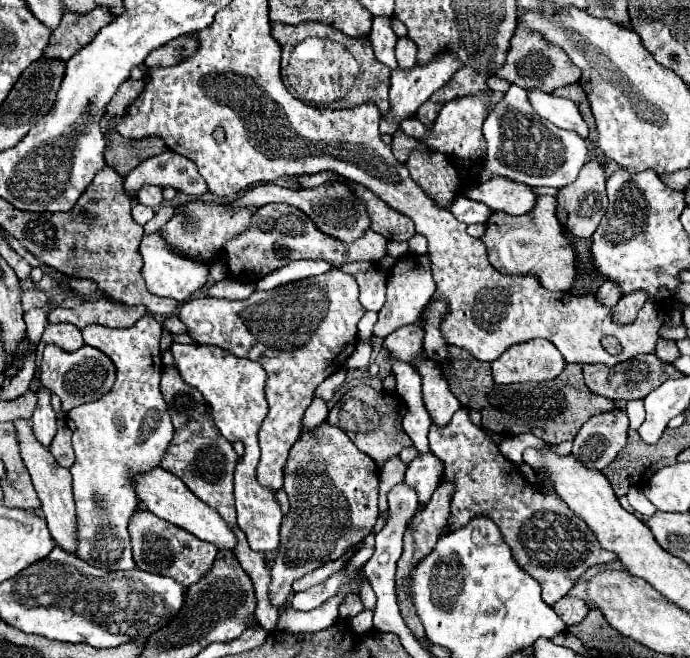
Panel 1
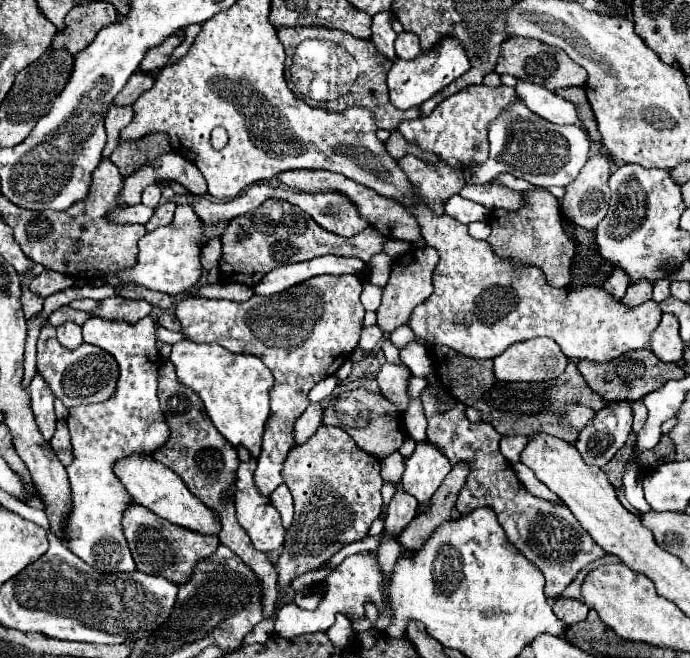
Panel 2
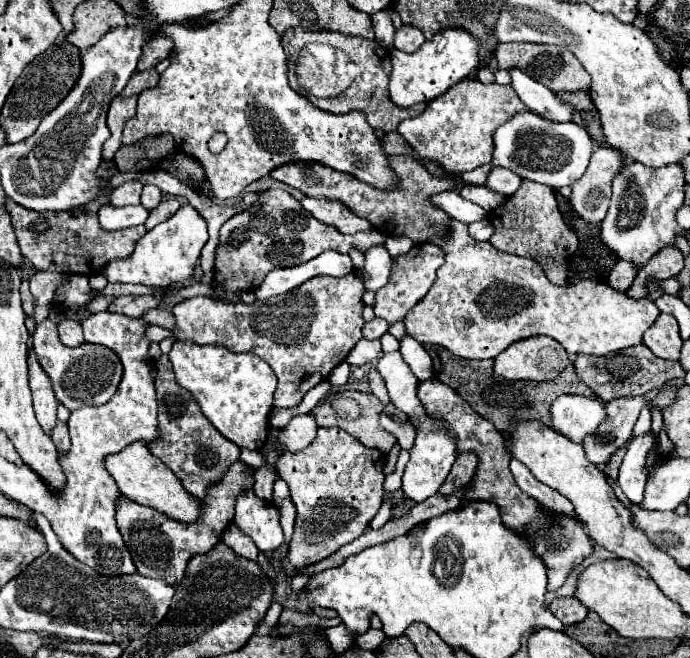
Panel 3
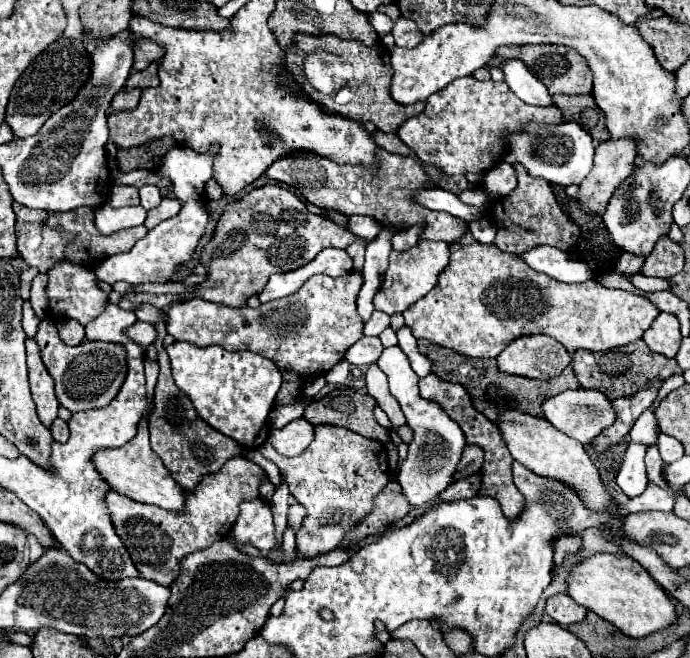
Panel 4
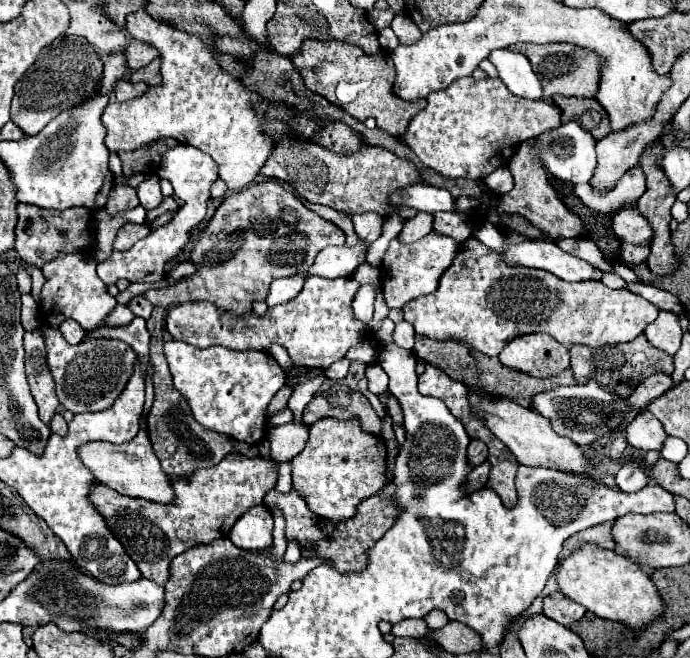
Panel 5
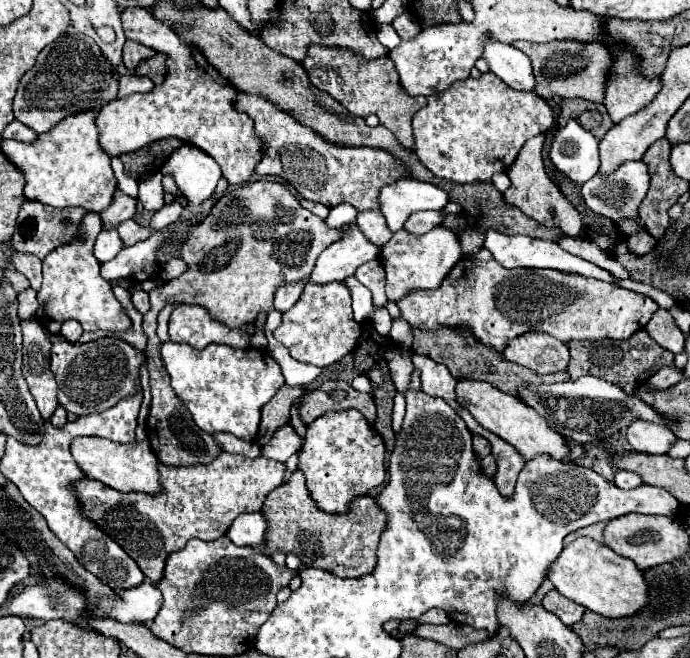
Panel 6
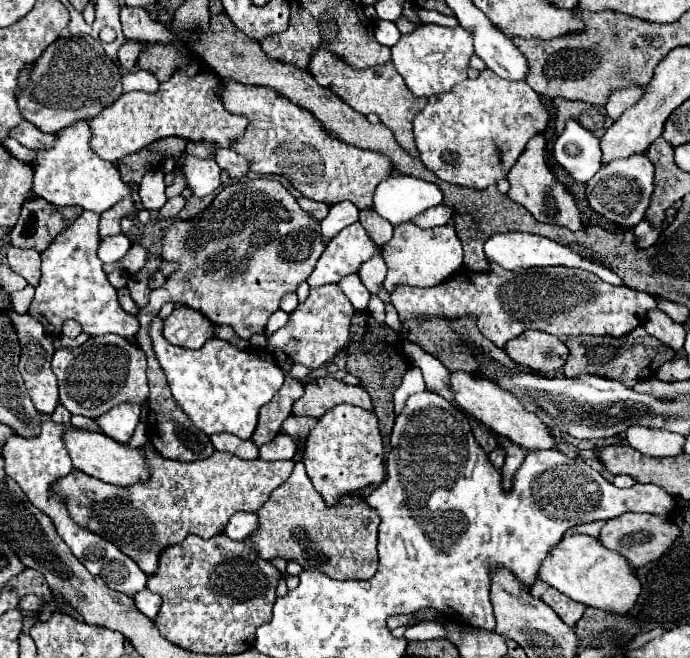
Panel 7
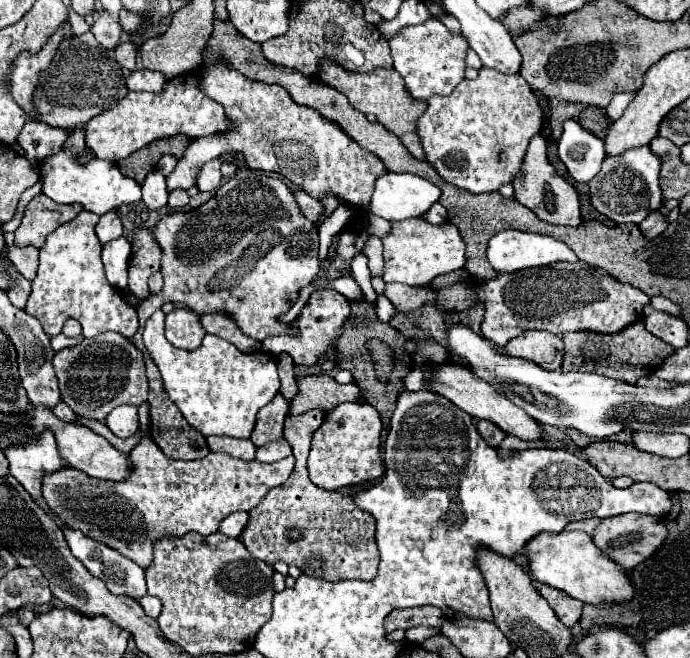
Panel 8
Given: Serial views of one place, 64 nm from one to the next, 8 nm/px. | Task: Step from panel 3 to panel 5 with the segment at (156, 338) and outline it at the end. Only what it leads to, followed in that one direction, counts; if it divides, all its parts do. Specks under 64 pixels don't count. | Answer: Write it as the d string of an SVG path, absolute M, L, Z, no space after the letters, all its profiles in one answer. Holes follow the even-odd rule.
M134 318L128 326L122 326L122 328L98 328L98 330L88 331L84 340L100 338L120 338L126 344L130 344L132 350L138 354L138 360L143 370L143 378L146 379L150 343L150 332L146 328L146 320Z

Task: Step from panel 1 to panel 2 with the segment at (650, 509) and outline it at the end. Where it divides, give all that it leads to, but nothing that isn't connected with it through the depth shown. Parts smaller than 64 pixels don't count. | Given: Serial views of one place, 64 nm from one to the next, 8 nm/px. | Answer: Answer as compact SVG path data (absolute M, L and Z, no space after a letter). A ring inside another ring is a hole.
M630 462L630 464L628 464L628 470L626 470L626 474L624 474L624 496L626 496L626 500L628 500L640 514L650 512L650 504L644 500L642 474L640 474L636 462Z

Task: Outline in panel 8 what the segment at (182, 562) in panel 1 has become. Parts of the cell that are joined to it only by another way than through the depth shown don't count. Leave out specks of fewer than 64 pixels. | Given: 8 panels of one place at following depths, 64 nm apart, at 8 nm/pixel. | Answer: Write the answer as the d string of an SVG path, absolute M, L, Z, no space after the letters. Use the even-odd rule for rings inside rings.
M144 402L138 410L140 428L144 436L140 444L130 452L134 462L134 472L124 482L96 480L88 474L70 468L58 470L44 478L44 500L54 516L66 526L82 530L90 538L104 542L106 546L128 556L138 566L148 568L152 564L154 542L166 536L184 536L186 532L198 532L202 536L214 534L220 522L236 512L250 512L260 504L270 488L276 488L288 480L294 470L294 456L288 456L274 464L264 464L258 460L238 460L228 454L210 452L202 460L182 462L172 460L154 446L148 434L148 404ZM84 498L92 500L92 508L84 510ZM100 502L100 506L96 506Z

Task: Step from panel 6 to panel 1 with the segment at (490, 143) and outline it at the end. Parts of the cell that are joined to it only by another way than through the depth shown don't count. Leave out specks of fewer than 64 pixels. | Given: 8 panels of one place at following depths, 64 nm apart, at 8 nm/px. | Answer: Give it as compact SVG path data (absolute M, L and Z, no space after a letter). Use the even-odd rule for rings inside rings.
M488 92L488 94L476 94L476 96L468 96L468 98L456 98L452 102L446 102L444 108L440 110L432 130L426 130L426 126L422 126L422 122L418 118L408 118L400 124L400 130L404 130L408 136L416 138L416 140L424 140L430 148L440 150L442 154L450 156L456 154L460 158L478 158L486 152L486 142L482 136L482 122L484 116L488 116L488 110L492 110L492 106L496 102L500 102L504 94L500 92Z

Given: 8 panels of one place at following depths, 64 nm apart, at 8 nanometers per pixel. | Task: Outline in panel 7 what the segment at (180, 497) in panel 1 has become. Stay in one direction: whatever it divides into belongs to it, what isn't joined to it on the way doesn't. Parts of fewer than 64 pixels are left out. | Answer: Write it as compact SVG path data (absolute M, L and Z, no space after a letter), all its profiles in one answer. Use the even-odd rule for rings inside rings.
M68 430L64 434L64 444L66 444L66 450L68 450L76 470L80 470L92 478L98 478L102 482L108 482L114 486L132 486L136 482L146 482L150 476L142 446L130 448L126 444L114 442L112 438L108 438L104 434L86 432L86 430Z

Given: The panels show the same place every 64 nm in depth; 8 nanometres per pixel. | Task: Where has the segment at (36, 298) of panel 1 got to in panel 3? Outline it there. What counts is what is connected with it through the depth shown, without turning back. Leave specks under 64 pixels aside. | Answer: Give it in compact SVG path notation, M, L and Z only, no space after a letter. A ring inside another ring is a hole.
M28 280L22 282L22 286L20 286L20 294L24 312L26 312L28 316L32 316L32 314L34 314L34 298L32 298L32 294L30 294L30 290L28 290Z

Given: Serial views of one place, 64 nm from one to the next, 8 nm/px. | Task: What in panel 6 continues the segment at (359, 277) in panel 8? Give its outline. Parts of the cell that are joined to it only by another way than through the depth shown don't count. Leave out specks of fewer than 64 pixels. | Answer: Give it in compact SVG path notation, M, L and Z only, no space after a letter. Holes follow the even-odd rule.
M376 308L372 322L374 322L374 328L376 328L376 332L378 332L380 336L388 336L388 334L390 334L392 318L390 318L390 314L388 314L386 308Z

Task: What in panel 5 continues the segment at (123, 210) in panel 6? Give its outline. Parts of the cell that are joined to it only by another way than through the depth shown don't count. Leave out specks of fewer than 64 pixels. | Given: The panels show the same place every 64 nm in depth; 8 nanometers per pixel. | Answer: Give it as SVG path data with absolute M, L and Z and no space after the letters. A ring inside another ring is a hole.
M116 184L112 188L112 194L108 196L108 204L106 204L106 210L110 214L116 214L120 210L132 210L136 208L140 202L138 202L138 196L136 196L136 190L130 188L130 186L120 186Z

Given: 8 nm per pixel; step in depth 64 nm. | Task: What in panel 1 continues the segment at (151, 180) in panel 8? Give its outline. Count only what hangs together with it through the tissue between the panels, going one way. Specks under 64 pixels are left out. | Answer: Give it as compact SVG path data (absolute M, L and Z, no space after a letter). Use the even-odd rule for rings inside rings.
M142 186L138 192L136 192L136 200L144 206L150 206L150 208L156 208L164 202L162 198L162 188L156 188L156 186Z

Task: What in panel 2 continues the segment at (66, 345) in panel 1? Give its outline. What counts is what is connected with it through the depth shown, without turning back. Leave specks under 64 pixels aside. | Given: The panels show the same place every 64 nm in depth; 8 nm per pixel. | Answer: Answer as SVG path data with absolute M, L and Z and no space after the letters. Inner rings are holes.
M64 322L64 324L60 324L58 328L56 328L56 338L58 338L58 342L64 346L64 348L68 348L68 350L74 350L74 348L78 348L84 340L82 340L82 330L80 330L80 326L76 326L74 322Z

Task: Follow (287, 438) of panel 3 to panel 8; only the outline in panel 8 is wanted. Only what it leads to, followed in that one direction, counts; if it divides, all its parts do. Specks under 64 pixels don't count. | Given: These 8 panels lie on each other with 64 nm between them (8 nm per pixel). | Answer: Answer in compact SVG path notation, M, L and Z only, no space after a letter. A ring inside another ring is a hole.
M276 440L276 442L268 442L264 446L260 446L256 450L256 460L260 462L276 462L282 460L286 456L292 454L292 446L286 440Z

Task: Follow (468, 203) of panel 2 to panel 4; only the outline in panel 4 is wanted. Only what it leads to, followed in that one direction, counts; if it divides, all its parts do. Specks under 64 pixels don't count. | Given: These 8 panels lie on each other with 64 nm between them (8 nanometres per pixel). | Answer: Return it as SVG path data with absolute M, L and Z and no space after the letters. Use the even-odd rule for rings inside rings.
M442 188L418 190L416 192L416 202L420 202L422 206L428 206L430 210L448 212L448 214L464 220L464 222L472 222L472 220L478 220L482 216L480 208L464 204L456 194L452 194L448 190L442 190Z

